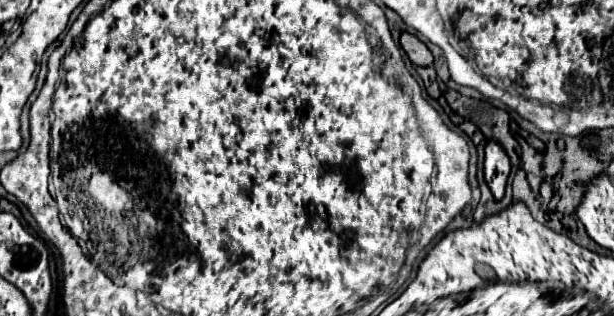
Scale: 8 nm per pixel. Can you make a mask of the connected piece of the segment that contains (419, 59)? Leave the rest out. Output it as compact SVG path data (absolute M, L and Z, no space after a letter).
M403 33L401 35L401 47L403 51L407 53L407 57L415 63L415 65L421 65L421 67L427 67L433 63L433 55L431 51L411 33Z

